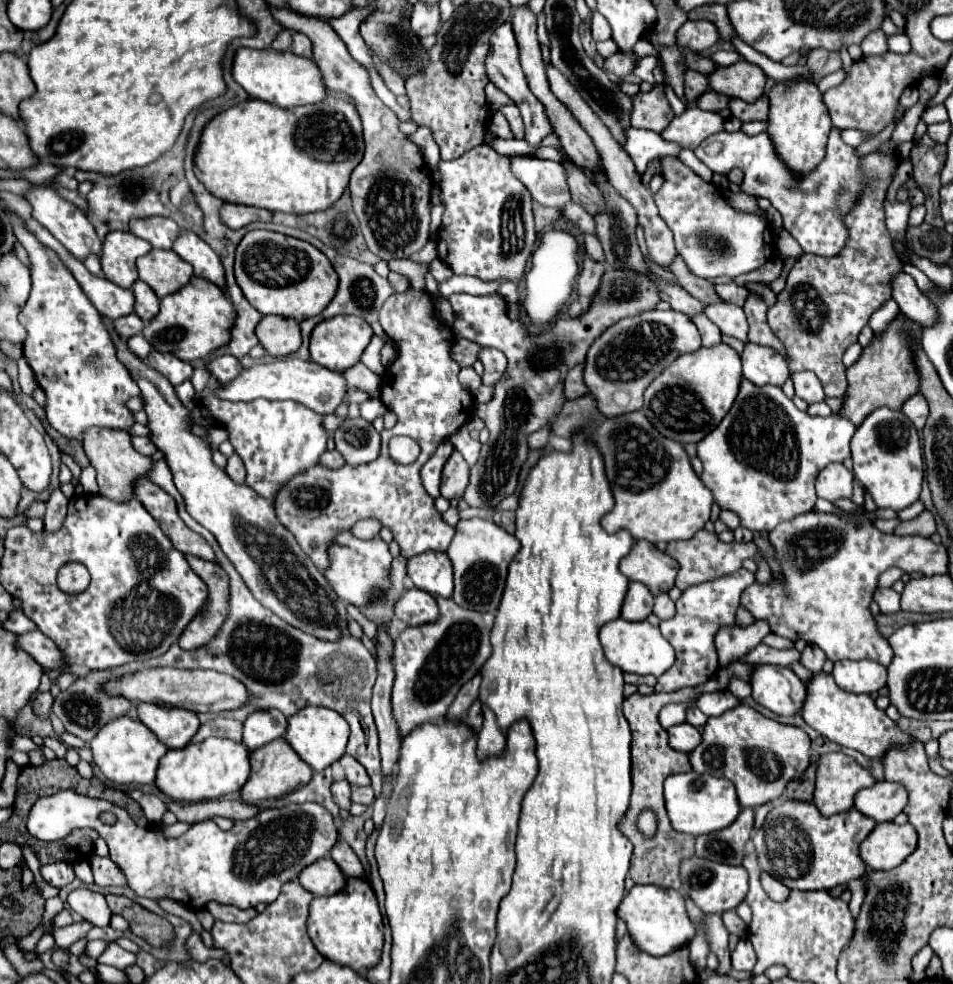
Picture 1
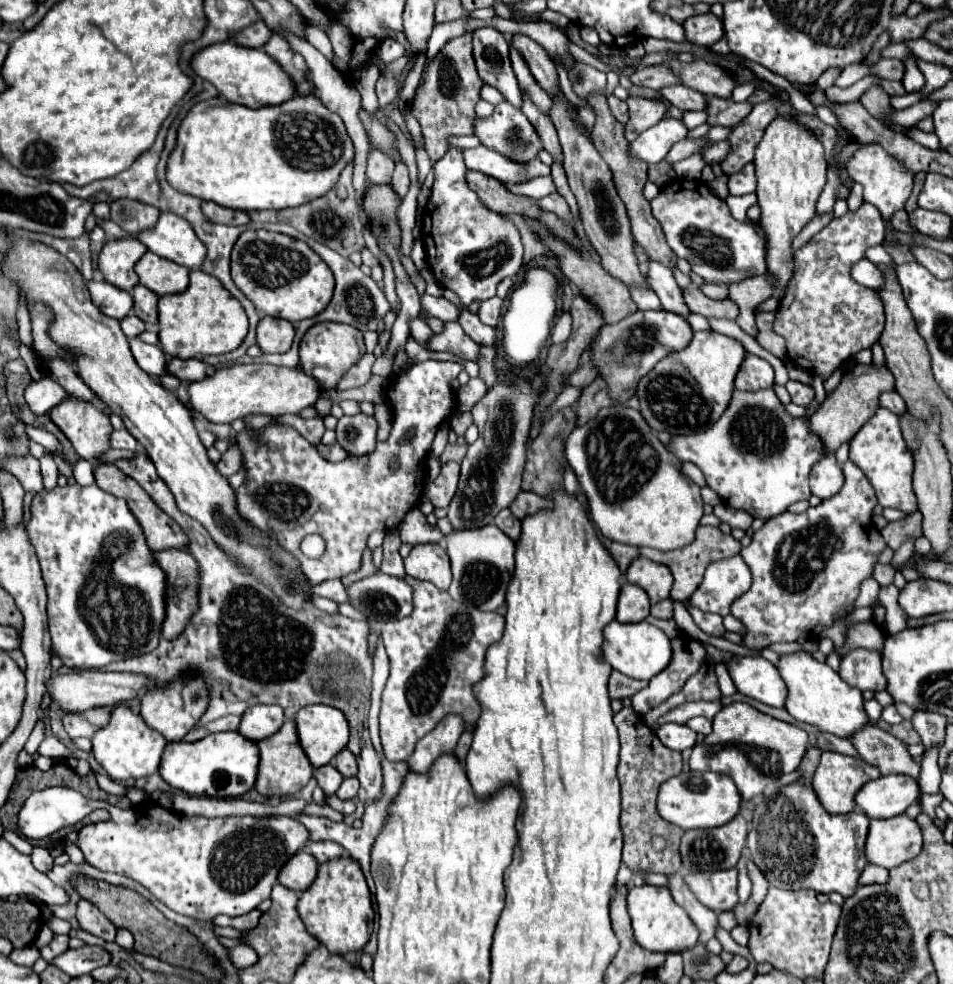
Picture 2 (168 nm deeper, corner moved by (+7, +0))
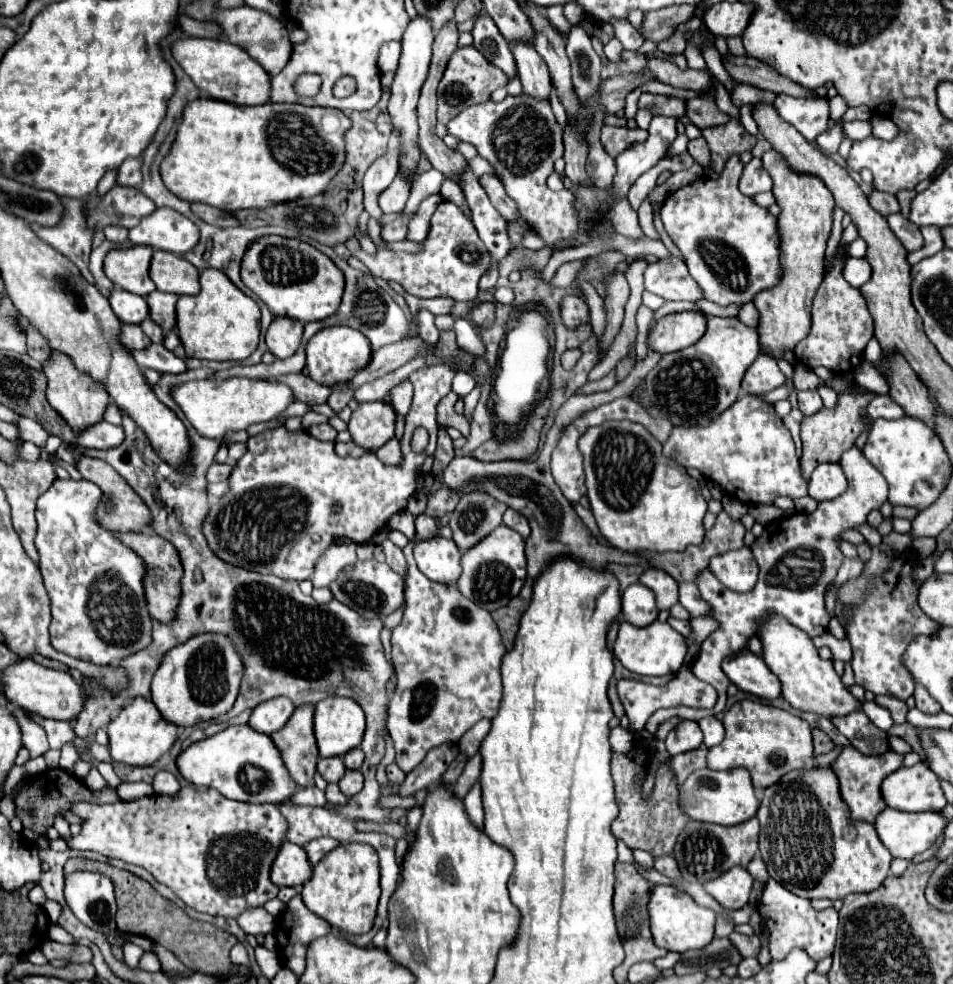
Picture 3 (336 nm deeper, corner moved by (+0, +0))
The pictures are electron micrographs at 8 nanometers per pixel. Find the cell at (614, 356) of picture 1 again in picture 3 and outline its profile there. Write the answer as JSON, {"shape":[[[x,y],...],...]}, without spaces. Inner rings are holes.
{"shape":[[[673,312],[659,318],[647,338],[647,346],[659,354],[679,352],[693,346],[705,334],[705,314],[701,312]]]}

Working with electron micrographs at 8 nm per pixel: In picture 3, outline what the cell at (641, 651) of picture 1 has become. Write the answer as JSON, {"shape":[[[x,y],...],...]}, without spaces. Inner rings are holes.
{"shape":[[[621,622],[619,624],[619,632],[617,632],[617,640],[613,644],[613,652],[619,658],[619,662],[641,676],[665,676],[665,674],[675,674],[679,670],[679,666],[685,660],[687,654],[687,642],[685,638],[673,630],[669,624],[661,624],[661,622],[653,622],[645,628],[637,628],[629,622]]]}

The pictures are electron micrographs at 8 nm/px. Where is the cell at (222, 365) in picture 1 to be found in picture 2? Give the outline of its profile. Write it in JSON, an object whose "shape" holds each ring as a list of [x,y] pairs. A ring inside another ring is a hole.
{"shape":[[[168,358],[168,372],[174,374],[178,380],[202,380],[206,378],[206,364],[200,360],[182,360],[182,358]]]}

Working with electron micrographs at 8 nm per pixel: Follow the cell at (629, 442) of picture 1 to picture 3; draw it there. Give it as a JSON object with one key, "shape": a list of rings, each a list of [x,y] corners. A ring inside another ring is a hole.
{"shape":[[[631,420],[603,422],[599,426],[589,428],[579,438],[579,452],[583,454],[585,486],[591,512],[597,520],[599,532],[619,550],[631,553],[643,550],[659,553],[681,552],[691,544],[703,542],[703,516],[707,512],[707,502],[701,496],[699,484],[693,478],[683,478],[681,484],[669,486],[665,480],[669,458],[665,458],[661,450],[661,442],[657,442],[643,424]]]}

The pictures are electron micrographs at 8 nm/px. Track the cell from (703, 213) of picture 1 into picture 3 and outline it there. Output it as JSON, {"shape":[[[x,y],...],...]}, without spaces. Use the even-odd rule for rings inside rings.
{"shape":[[[739,156],[731,158],[725,166],[725,172],[717,180],[707,176],[697,178],[695,182],[673,192],[661,208],[661,220],[665,232],[673,240],[673,244],[681,250],[687,260],[689,274],[697,280],[707,300],[717,302],[721,306],[727,304],[745,304],[751,302],[753,296],[765,288],[771,288],[779,282],[779,238],[777,238],[777,218],[771,216],[765,208],[757,206],[749,196],[739,194],[737,180],[741,176],[743,164]]]}

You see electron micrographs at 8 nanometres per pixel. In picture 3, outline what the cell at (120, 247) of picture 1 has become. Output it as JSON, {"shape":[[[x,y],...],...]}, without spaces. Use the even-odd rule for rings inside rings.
{"shape":[[[117,246],[105,258],[105,274],[115,286],[147,296],[155,290],[155,284],[149,278],[151,254],[153,248],[149,246]]]}

